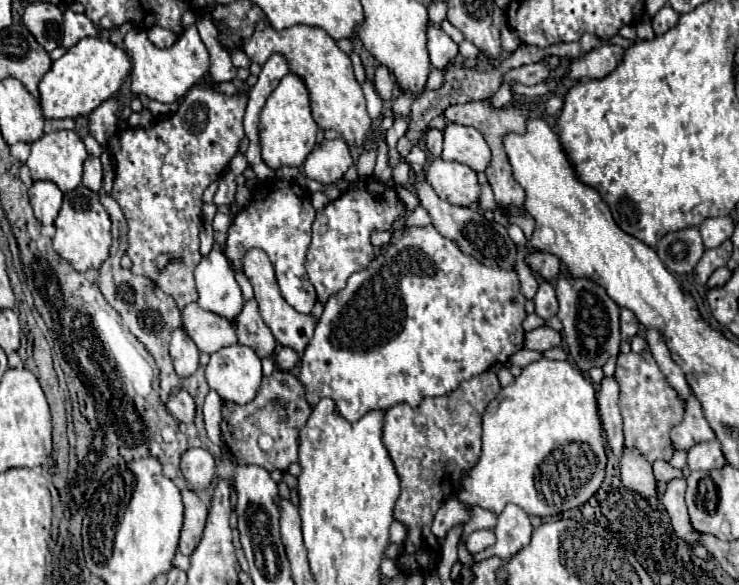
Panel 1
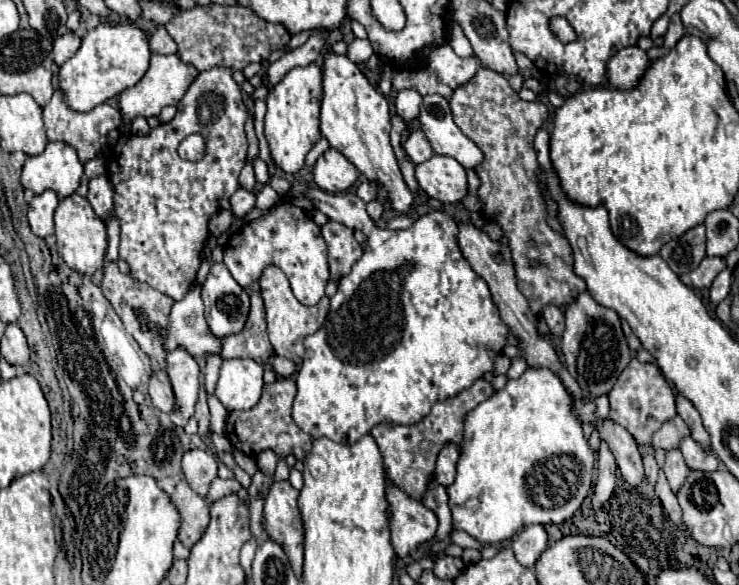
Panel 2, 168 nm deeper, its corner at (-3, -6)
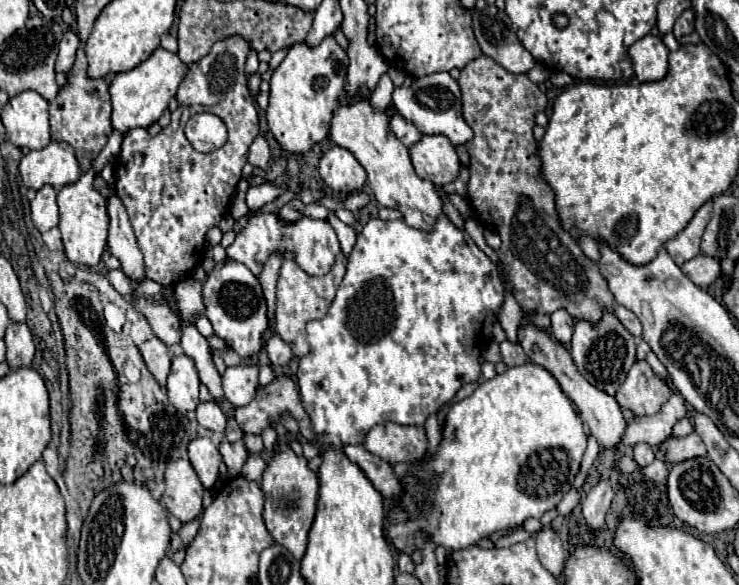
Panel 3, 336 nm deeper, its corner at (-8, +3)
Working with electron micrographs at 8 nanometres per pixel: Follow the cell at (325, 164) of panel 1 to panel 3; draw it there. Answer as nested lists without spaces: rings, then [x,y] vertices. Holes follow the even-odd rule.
[[[333,145],[319,163],[319,173],[325,185],[329,185],[333,191],[341,195],[349,195],[355,191],[361,191],[361,187],[367,181],[365,169],[359,165],[359,161],[343,147]]]

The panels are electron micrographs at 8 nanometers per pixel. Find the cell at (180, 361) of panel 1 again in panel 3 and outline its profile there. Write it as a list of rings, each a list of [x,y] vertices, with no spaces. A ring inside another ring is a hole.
[[[173,355],[173,365],[167,381],[167,395],[177,411],[191,411],[199,405],[199,375],[195,371],[195,363],[187,359],[187,355]]]

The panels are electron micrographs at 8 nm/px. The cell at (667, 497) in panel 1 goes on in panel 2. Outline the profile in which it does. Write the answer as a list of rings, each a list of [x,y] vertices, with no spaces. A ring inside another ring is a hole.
[[[674,450],[674,452],[668,452],[668,454],[666,454],[664,474],[666,474],[666,478],[668,478],[668,484],[670,484],[672,492],[678,494],[680,486],[686,482],[688,474],[690,474],[690,468],[686,466],[680,450]]]

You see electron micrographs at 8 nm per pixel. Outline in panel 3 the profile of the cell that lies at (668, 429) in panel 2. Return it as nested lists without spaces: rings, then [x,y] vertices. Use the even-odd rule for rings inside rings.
[[[673,393],[667,403],[655,415],[633,415],[627,421],[621,445],[651,443],[657,447],[667,435],[671,435],[673,425],[685,417],[685,399],[679,393]]]

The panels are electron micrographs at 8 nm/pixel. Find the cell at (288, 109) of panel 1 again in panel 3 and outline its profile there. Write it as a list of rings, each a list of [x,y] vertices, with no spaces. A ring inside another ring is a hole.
[[[333,35],[325,37],[317,47],[309,47],[303,41],[287,49],[285,59],[273,71],[271,97],[267,107],[269,129],[285,151],[305,153],[329,135],[333,111],[337,107],[339,97],[343,95],[347,67],[349,57],[345,49],[339,47]]]

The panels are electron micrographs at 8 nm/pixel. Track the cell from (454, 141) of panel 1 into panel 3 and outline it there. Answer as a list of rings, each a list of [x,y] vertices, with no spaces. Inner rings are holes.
[[[447,71],[417,77],[409,87],[395,87],[391,105],[395,113],[413,123],[423,135],[445,135],[453,145],[463,145],[471,139],[471,127],[461,115],[461,89]]]

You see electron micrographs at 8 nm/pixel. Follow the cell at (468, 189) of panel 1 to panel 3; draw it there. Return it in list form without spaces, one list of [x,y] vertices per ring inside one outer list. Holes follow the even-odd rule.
[[[421,135],[409,153],[417,175],[439,187],[459,175],[459,157],[445,135]]]

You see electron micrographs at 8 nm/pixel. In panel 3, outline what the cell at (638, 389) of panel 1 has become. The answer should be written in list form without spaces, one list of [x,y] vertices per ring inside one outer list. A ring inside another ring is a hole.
[[[637,361],[615,399],[623,409],[635,415],[653,415],[671,395],[671,387],[651,371],[647,361]]]

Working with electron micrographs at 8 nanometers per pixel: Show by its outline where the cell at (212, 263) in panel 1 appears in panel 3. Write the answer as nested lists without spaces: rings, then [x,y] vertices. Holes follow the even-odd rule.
[[[231,259],[217,263],[203,283],[203,303],[205,315],[211,321],[217,337],[221,337],[243,359],[259,355],[263,347],[263,335],[269,329],[267,303],[259,279],[243,263]]]

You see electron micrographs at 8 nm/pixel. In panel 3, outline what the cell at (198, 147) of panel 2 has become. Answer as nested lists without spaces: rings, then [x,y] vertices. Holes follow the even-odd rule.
[[[197,113],[187,121],[185,135],[197,151],[209,153],[223,147],[227,141],[227,127],[213,113]]]

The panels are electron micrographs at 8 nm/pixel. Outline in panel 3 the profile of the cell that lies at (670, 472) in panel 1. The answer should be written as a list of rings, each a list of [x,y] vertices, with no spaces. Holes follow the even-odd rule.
[[[637,443],[637,445],[633,447],[633,457],[635,457],[635,461],[637,461],[639,465],[649,465],[649,463],[655,459],[655,451],[653,451],[653,447],[647,445],[647,443]]]

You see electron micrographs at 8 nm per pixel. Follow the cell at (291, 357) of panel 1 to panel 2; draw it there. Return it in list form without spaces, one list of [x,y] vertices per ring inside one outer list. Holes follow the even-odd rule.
[[[276,356],[276,358],[274,358],[272,368],[274,368],[274,372],[276,372],[278,376],[284,376],[284,378],[292,376],[292,374],[294,374],[294,370],[296,370],[294,362],[292,362],[292,360],[288,360],[288,358],[282,358],[282,356]]]

